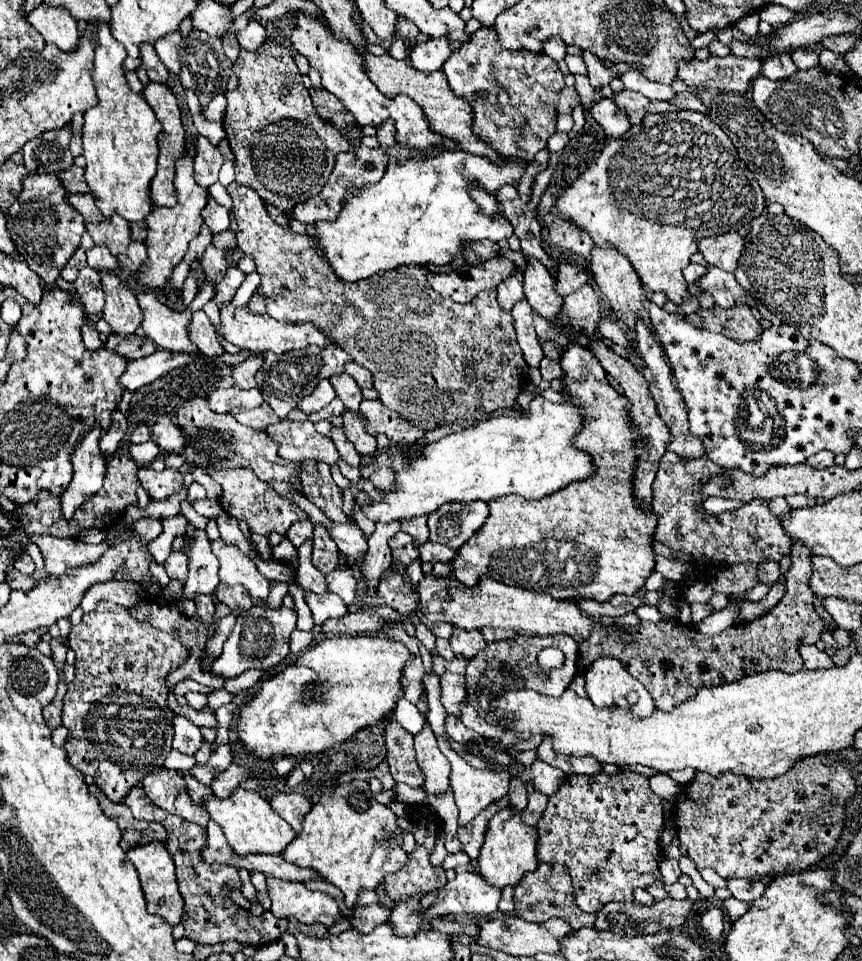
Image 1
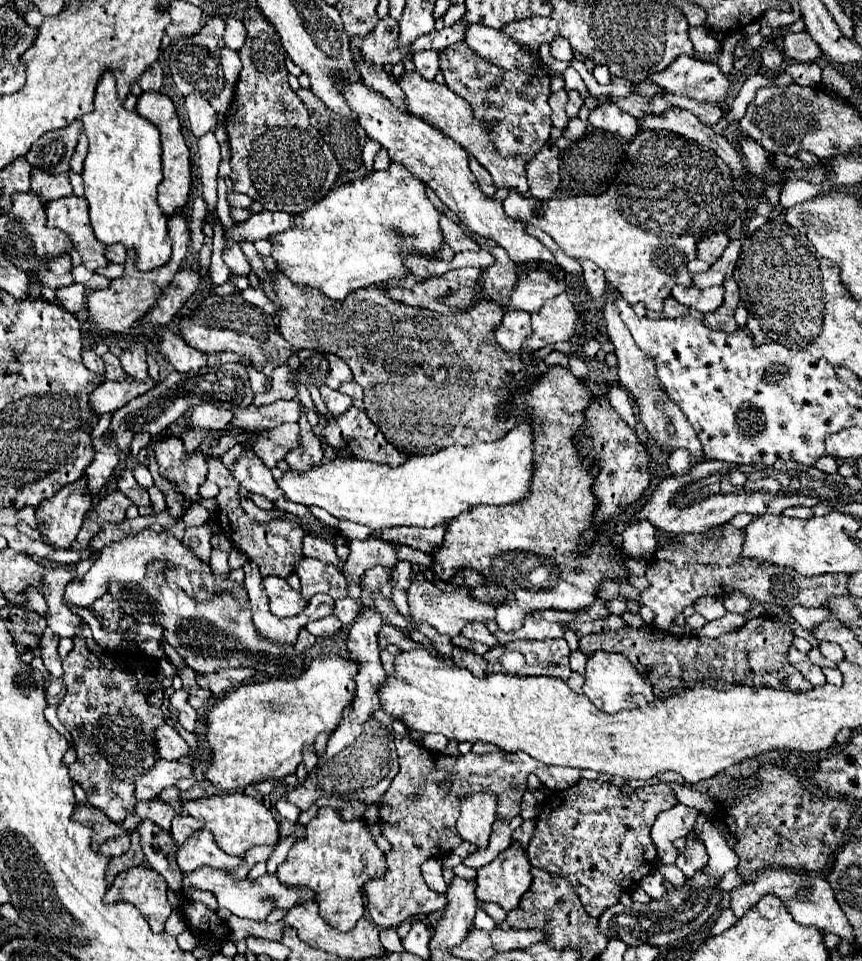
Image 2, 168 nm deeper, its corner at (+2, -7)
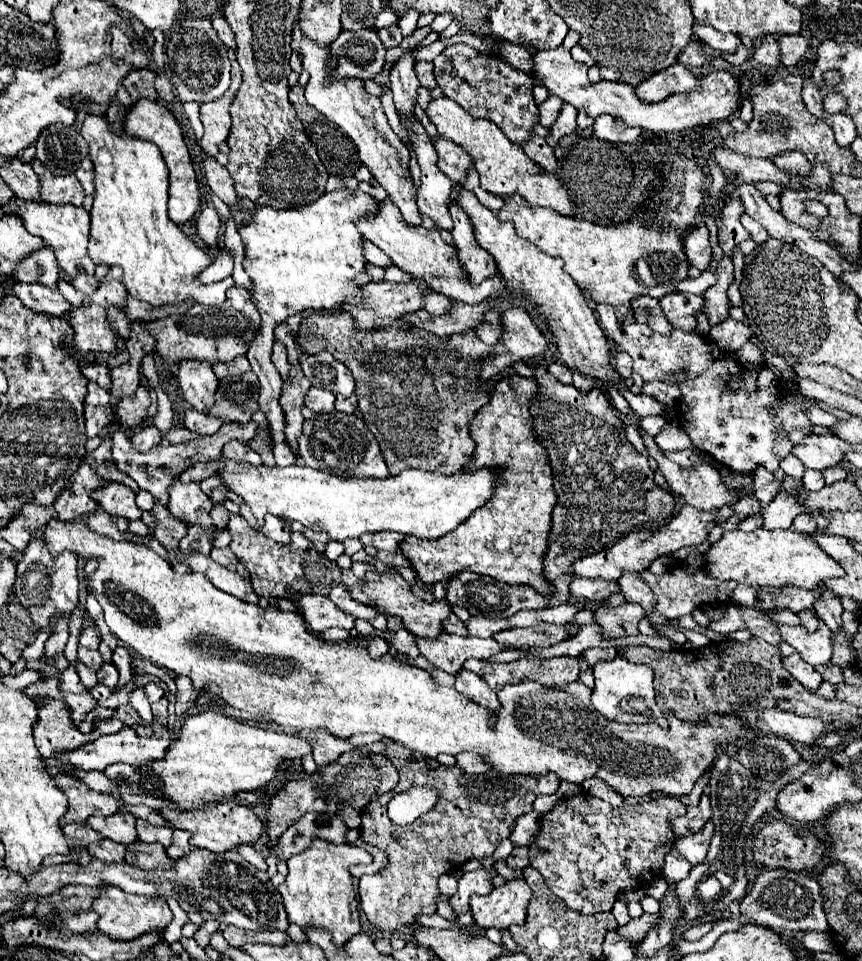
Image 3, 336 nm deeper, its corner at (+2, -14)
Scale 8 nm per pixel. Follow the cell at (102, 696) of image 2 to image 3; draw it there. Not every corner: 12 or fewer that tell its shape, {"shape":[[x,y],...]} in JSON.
{"shape":[[90,816],[88,826],[118,844],[136,840],[134,816]]}

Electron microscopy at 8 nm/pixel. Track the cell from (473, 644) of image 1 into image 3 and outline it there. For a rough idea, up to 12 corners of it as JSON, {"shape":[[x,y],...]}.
{"shape":[[474,672],[456,674],[456,690],[490,712],[490,728],[500,700]]}

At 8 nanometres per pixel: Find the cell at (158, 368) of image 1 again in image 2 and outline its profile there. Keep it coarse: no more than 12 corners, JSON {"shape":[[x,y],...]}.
{"shape":[[154,379],[104,381],[90,395],[94,411],[120,409],[150,391]]}

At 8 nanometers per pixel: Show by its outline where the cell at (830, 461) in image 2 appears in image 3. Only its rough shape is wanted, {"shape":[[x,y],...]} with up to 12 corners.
{"shape":[[830,466],[824,470],[826,484],[846,480],[842,466]]}

